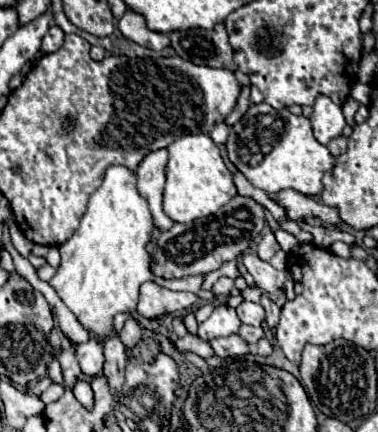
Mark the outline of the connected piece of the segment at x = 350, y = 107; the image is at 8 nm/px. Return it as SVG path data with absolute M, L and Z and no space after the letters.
M349 97L345 104L342 106L342 111L346 120L346 123L350 126L354 126L356 123L354 121L355 113L359 108L359 104L353 98Z

